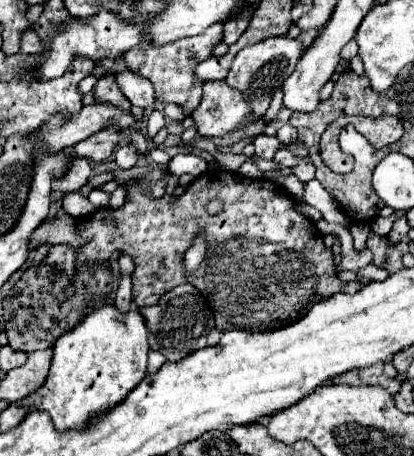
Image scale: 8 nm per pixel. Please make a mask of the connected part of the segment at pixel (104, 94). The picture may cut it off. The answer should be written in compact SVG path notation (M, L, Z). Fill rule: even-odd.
M104 75L98 79L98 83L92 89L94 93L94 103L108 103L114 105L122 111L130 111L130 101L124 97L124 93L120 91L114 75Z

